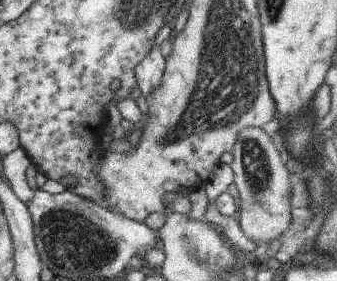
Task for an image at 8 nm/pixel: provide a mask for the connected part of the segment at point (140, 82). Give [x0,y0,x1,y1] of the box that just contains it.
[134,45,165,99]

